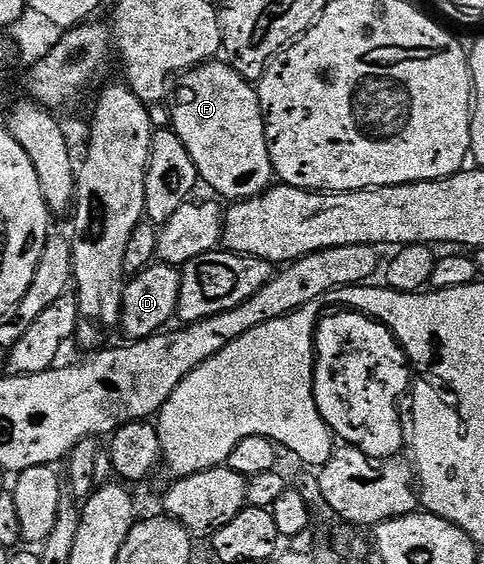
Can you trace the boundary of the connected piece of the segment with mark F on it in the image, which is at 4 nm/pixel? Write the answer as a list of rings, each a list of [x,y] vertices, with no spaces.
[[[223,60],[187,71],[180,82],[169,102],[170,129],[189,148],[200,179],[208,182],[220,199],[252,198],[266,192],[272,185],[273,171],[258,89]]]

